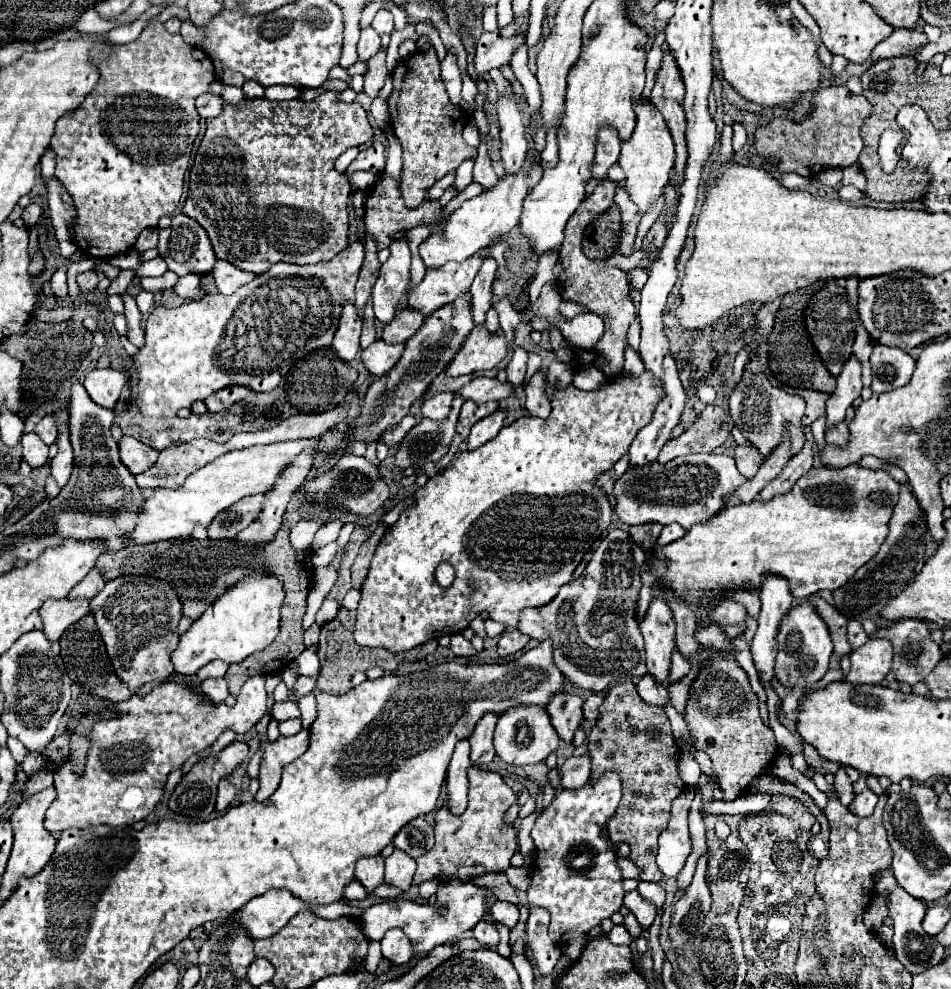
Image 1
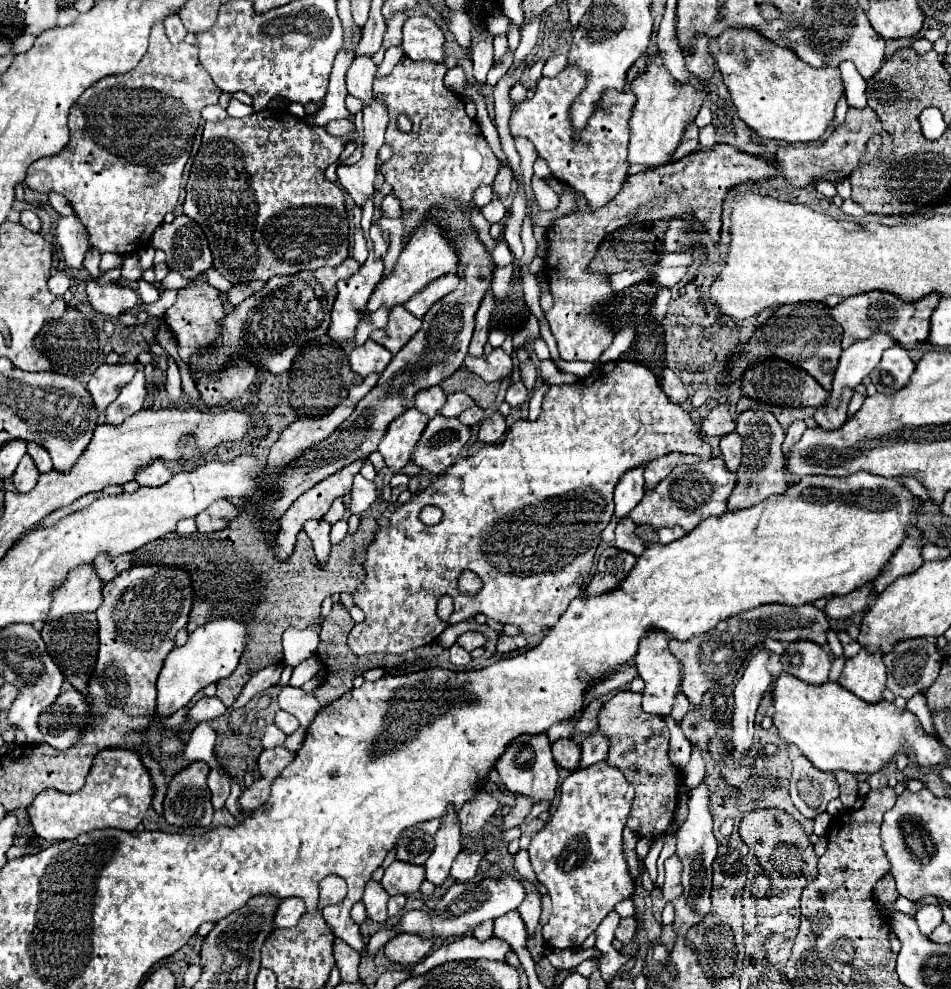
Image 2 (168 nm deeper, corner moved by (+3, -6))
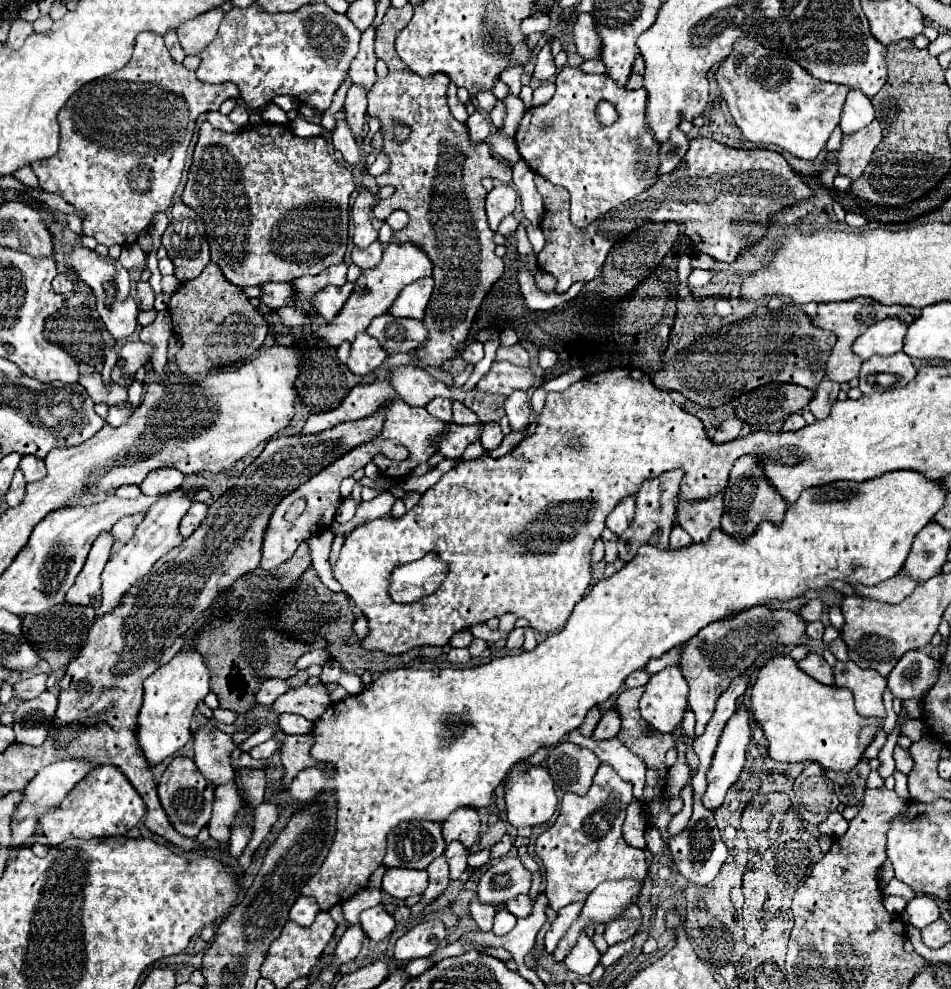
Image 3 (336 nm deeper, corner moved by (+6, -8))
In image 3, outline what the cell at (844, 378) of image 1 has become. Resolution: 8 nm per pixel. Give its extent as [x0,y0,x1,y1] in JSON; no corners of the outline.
[853,318,909,360]

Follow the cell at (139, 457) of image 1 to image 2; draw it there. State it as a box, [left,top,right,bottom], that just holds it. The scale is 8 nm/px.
[134,460,172,486]

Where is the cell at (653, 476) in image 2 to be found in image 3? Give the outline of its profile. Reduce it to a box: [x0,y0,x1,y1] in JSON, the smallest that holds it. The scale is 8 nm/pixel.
[619,470,681,562]

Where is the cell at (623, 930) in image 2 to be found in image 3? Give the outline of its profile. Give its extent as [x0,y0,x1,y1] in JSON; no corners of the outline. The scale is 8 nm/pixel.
[605,906,641,946]

